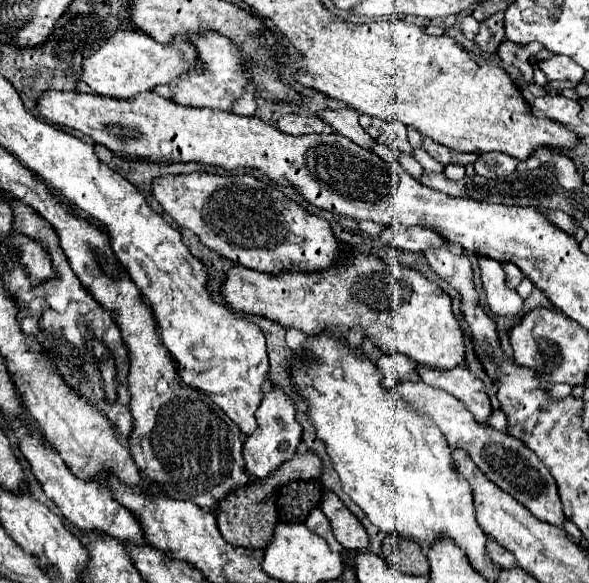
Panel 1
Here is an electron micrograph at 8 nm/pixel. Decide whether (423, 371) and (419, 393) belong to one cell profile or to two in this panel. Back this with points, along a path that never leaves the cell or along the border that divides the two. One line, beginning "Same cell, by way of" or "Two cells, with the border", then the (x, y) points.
Two cells, with the border (420, 381), (449, 392), (451, 396), (458, 398), (467, 407), (467, 410), (473, 414), (477, 422), (488, 424)

